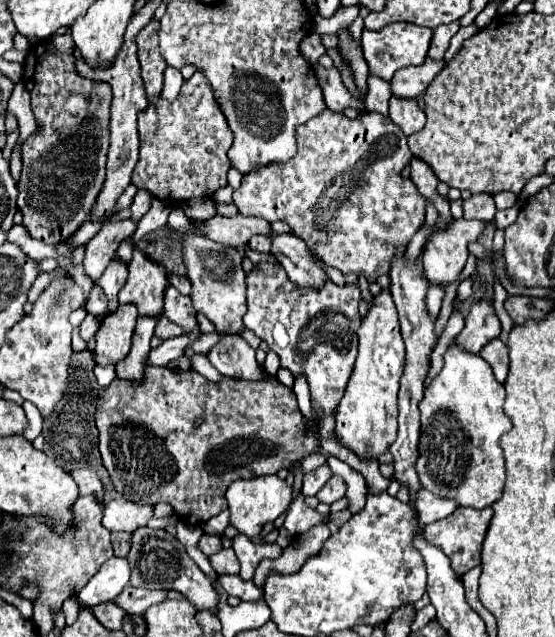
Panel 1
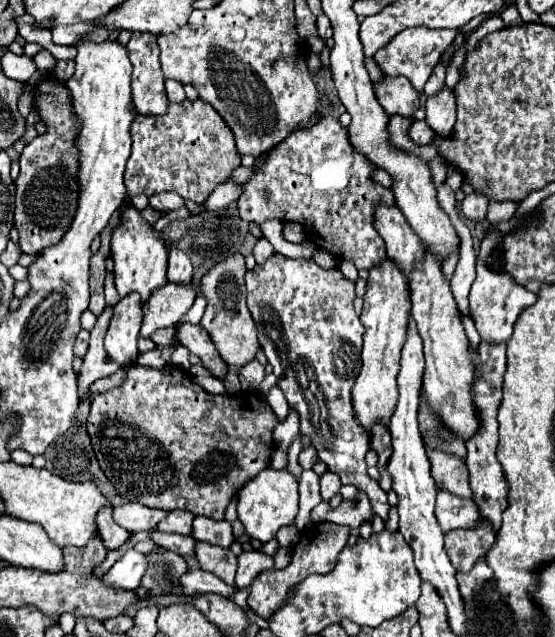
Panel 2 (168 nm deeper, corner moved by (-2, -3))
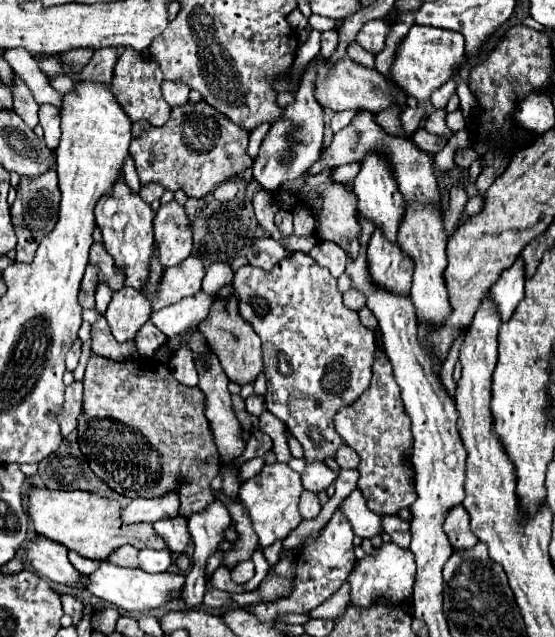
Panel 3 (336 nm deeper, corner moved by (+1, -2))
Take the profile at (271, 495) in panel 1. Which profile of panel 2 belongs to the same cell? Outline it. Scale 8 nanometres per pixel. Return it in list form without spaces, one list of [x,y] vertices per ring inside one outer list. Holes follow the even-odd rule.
[[[267,467],[255,479],[247,481],[247,485],[243,485],[237,499],[239,499],[239,505],[237,505],[239,521],[245,525],[247,535],[259,539],[261,543],[267,543],[275,537],[275,533],[281,527],[295,523],[297,509],[299,509],[297,477],[293,473],[289,473],[287,469],[275,471],[275,469]]]

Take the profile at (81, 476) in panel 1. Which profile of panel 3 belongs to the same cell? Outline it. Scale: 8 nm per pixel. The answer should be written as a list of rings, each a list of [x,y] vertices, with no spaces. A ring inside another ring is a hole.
[[[122,546],[122,548],[116,548],[108,556],[108,560],[116,562],[118,566],[132,566],[132,568],[136,568],[136,556],[138,556],[138,550],[134,546]]]

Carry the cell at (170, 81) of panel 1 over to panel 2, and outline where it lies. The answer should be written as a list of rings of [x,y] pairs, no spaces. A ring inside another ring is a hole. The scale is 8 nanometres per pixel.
[[[167,79],[165,87],[167,87],[167,97],[169,97],[171,103],[179,103],[179,101],[185,99],[185,91],[183,91],[183,85],[179,81]]]

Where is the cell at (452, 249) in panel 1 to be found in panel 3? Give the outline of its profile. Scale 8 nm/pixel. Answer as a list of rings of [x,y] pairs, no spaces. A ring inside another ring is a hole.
[[[358,110],[356,116],[352,118],[352,122],[334,134],[332,144],[322,152],[322,158],[312,166],[312,172],[318,172],[320,168],[326,166],[342,166],[342,164],[354,164],[354,162],[362,162],[366,154],[376,152],[380,156],[384,156],[384,160],[390,164],[392,174],[396,176],[398,182],[398,190],[402,192],[406,202],[420,202],[426,206],[440,206],[440,190],[438,190],[438,182],[434,176],[434,154],[428,154],[420,148],[416,148],[416,144],[412,144],[410,138],[400,138],[400,136],[392,136],[388,134],[378,122],[376,122],[376,114],[368,112],[368,110]]]

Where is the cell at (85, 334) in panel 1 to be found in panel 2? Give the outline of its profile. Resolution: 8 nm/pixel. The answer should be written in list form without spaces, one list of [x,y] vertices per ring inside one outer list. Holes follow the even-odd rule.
[[[83,329],[83,331],[77,335],[77,343],[75,343],[75,349],[73,349],[75,357],[83,357],[83,355],[87,353],[87,347],[89,347],[89,331]]]

